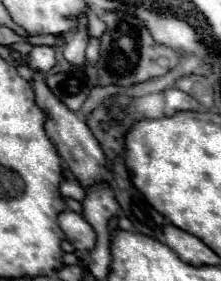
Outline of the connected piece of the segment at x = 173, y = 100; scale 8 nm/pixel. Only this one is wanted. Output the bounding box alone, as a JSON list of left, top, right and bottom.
[163,88,201,116]

